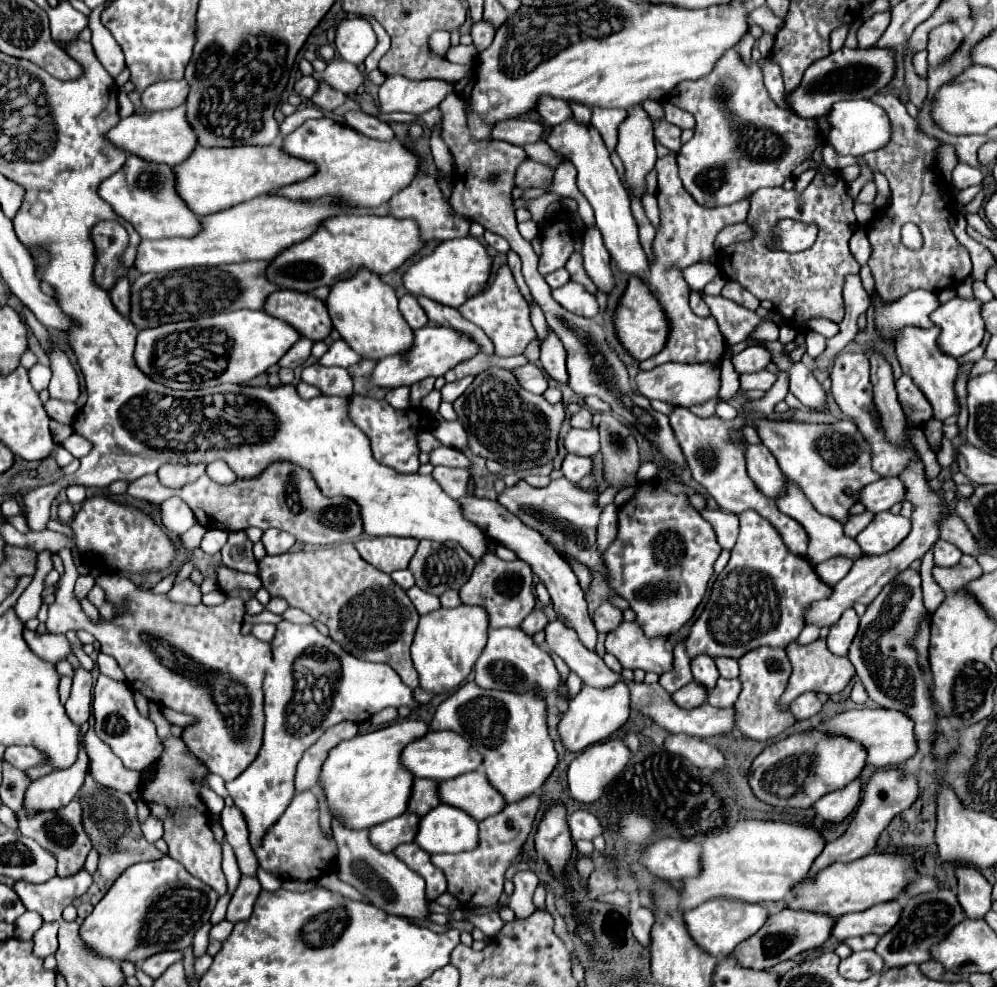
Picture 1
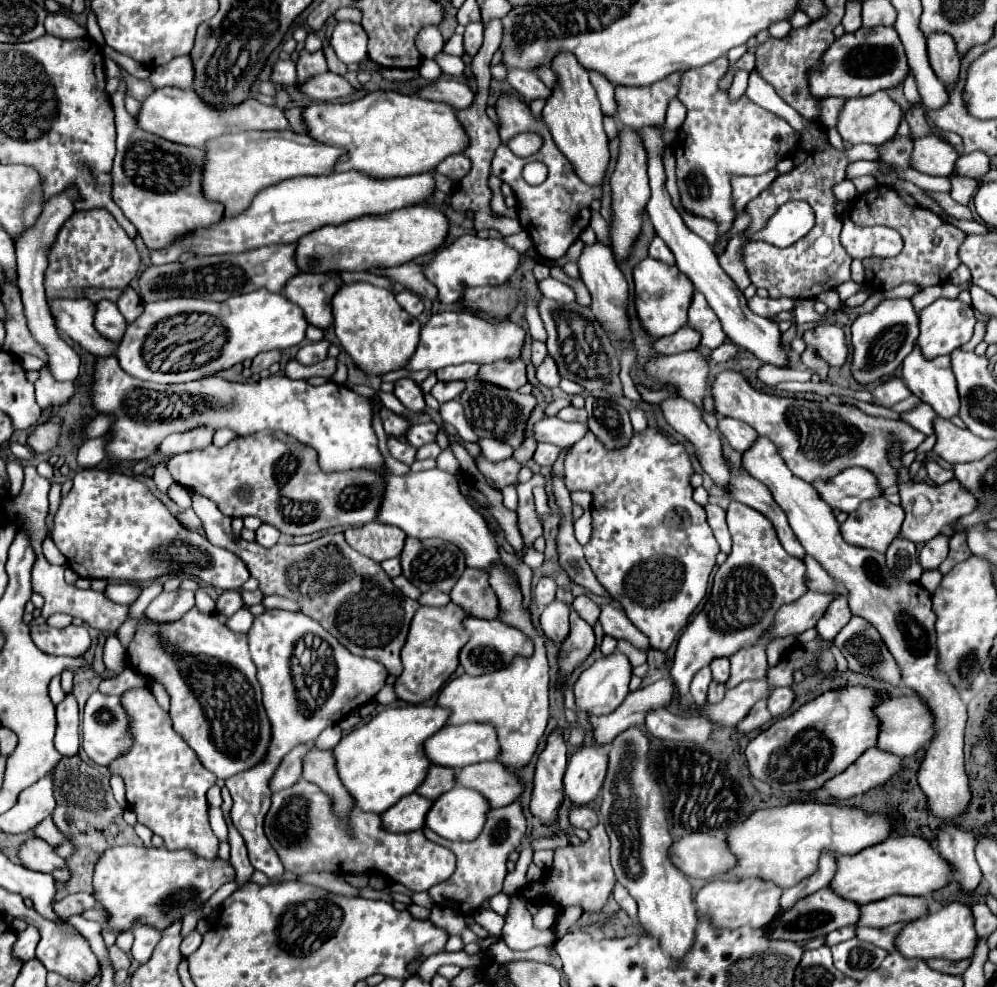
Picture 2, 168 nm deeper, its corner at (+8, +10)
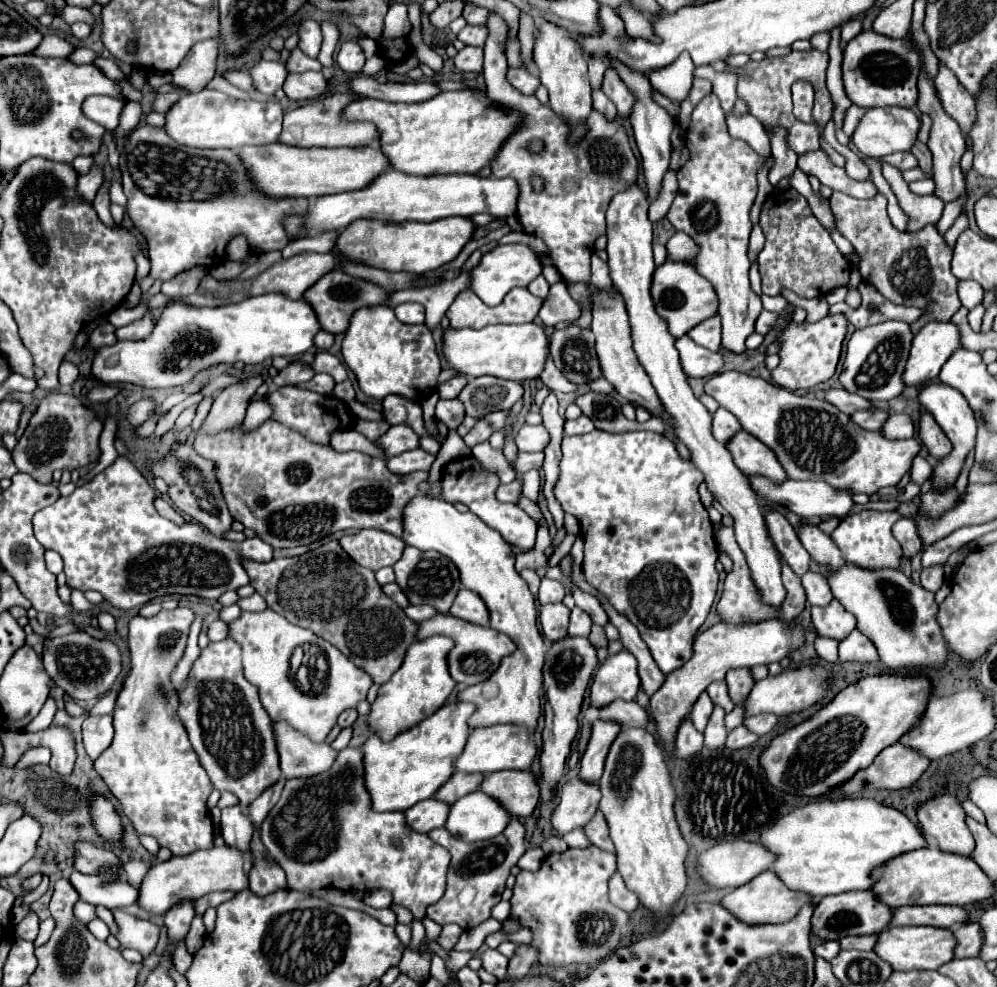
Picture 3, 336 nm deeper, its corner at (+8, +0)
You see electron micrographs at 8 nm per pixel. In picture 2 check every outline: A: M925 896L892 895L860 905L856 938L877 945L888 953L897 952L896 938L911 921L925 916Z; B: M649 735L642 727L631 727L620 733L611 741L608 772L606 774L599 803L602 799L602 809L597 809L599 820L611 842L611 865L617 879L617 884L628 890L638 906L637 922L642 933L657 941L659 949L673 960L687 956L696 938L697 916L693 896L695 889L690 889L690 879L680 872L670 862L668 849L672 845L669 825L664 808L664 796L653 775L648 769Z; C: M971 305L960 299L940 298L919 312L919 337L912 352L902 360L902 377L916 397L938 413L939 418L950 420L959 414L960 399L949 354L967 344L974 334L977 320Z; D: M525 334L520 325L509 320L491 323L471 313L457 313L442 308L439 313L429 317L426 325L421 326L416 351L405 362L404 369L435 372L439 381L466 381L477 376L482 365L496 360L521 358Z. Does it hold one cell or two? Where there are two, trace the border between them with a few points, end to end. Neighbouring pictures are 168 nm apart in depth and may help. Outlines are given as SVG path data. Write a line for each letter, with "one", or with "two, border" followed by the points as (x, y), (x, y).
A: two, border (907, 923), (902, 920), (881, 928), (856, 926)
B: one
C: two, border (916, 343), (921, 352), (928, 358), (934, 358), (941, 354), (948, 355)
D: two, border (480, 365), (474, 361), (466, 361), (460, 364), (449, 364), (434, 371)

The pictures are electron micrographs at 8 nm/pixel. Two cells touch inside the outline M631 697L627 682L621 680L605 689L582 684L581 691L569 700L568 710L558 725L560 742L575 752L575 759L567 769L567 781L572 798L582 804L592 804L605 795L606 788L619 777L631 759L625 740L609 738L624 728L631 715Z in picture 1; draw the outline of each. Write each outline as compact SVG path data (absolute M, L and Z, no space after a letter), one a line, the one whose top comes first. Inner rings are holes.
M621 680L605 689L582 684L581 691L569 700L568 710L558 725L560 742L570 752L579 753L594 743L607 740L620 728L624 728L631 715L631 697L627 682Z
M619 737L608 738L586 747L576 753L575 759L567 769L567 781L572 798L582 804L592 804L605 795L606 788L619 777L620 772L631 759L631 752L625 740Z

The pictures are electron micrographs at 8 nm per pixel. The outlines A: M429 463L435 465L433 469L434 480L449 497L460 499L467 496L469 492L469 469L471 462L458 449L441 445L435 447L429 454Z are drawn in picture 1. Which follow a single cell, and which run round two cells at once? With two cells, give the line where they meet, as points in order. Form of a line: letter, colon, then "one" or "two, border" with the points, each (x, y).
A: two, border (435, 466), (463, 467), (468, 470)

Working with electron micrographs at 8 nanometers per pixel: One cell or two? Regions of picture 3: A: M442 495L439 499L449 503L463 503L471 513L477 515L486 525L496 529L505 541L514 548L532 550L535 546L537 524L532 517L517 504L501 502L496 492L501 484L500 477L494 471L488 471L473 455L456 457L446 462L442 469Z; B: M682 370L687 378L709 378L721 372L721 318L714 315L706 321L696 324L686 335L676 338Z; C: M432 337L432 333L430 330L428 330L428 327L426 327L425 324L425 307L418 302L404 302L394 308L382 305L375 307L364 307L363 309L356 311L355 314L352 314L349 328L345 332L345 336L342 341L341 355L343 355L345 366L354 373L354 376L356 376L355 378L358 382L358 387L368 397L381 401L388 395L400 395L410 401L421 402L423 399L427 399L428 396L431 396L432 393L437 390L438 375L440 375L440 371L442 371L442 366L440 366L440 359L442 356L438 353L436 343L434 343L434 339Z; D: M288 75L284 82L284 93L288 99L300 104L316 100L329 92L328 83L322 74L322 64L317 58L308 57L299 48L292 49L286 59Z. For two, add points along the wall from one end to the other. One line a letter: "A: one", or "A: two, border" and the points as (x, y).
A: one
B: two, border (686, 334), (698, 344), (718, 352)
C: two, border (393, 308), (393, 313), (404, 323), (424, 324)
D: two, border (288, 72), (300, 72), (303, 70), (316, 70), (320, 72)

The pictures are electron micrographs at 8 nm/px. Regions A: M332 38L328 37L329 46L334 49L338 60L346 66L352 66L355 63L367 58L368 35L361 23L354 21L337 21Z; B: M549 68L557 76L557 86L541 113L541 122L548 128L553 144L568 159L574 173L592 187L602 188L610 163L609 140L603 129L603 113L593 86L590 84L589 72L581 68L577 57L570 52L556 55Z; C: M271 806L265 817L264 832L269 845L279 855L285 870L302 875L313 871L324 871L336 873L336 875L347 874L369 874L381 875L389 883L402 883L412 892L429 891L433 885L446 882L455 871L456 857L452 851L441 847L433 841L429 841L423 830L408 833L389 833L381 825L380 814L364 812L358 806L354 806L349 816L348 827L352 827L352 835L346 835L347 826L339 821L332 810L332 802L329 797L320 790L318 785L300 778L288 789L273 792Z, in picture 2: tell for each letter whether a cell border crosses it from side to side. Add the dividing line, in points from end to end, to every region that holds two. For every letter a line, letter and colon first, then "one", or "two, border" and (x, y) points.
A: one
B: one
C: one

